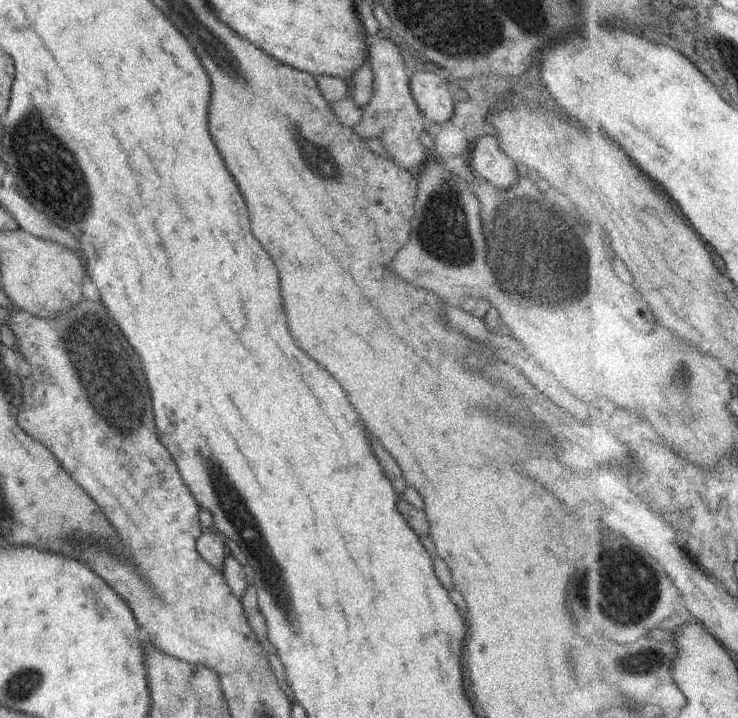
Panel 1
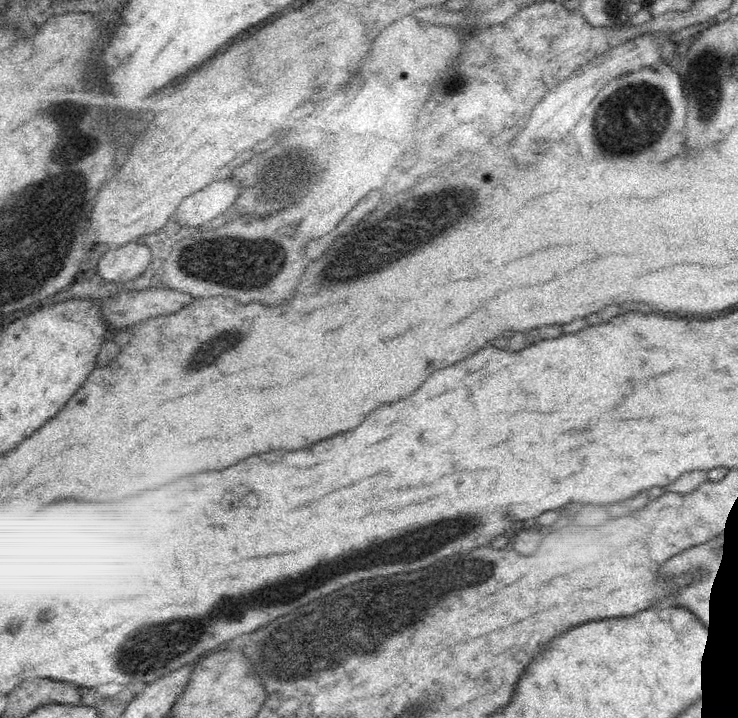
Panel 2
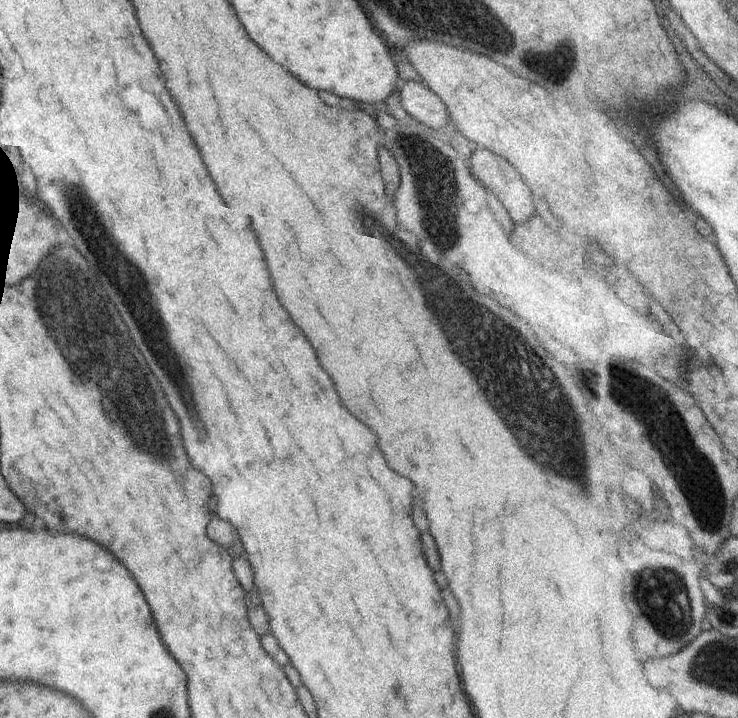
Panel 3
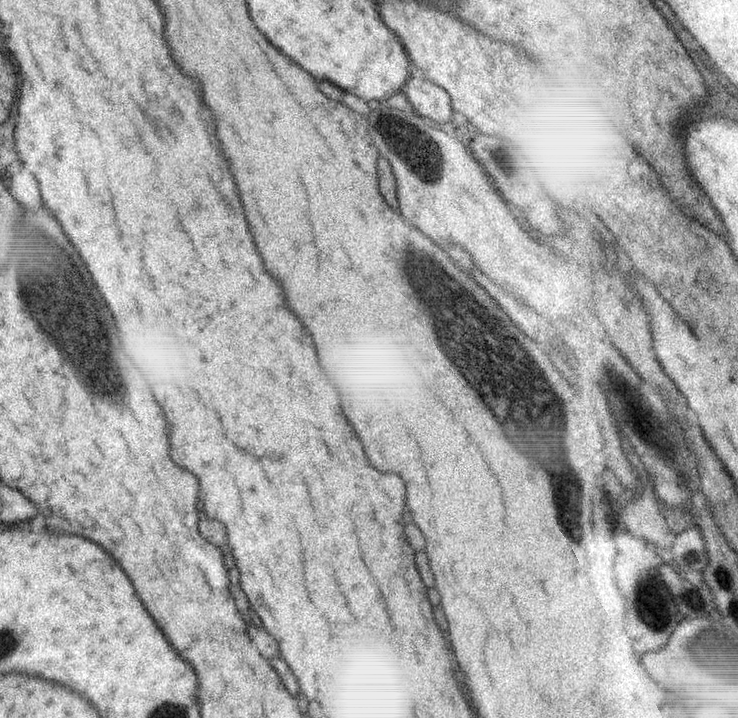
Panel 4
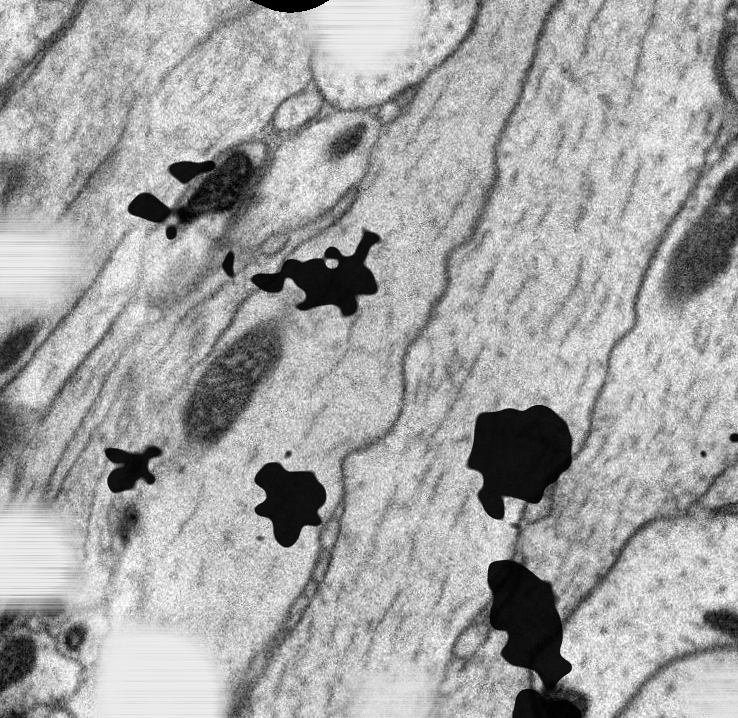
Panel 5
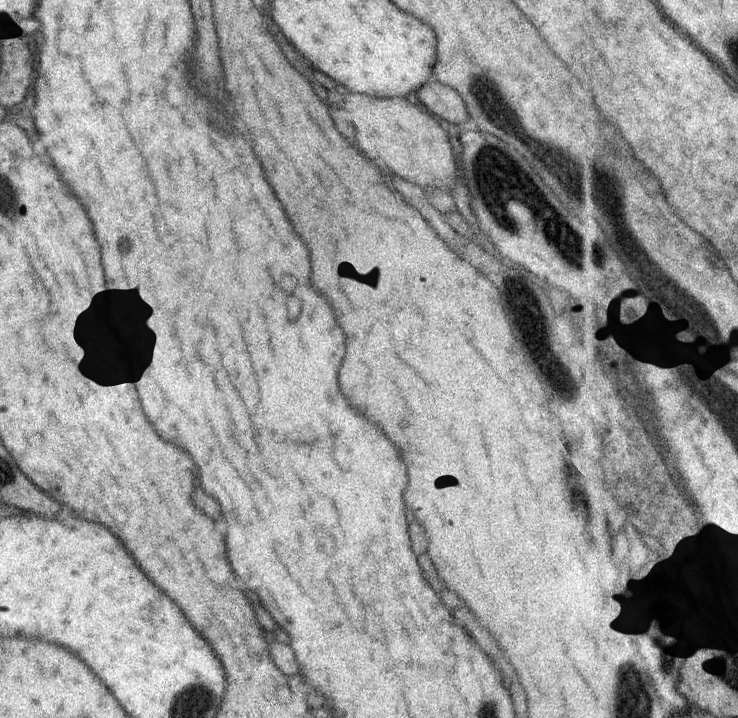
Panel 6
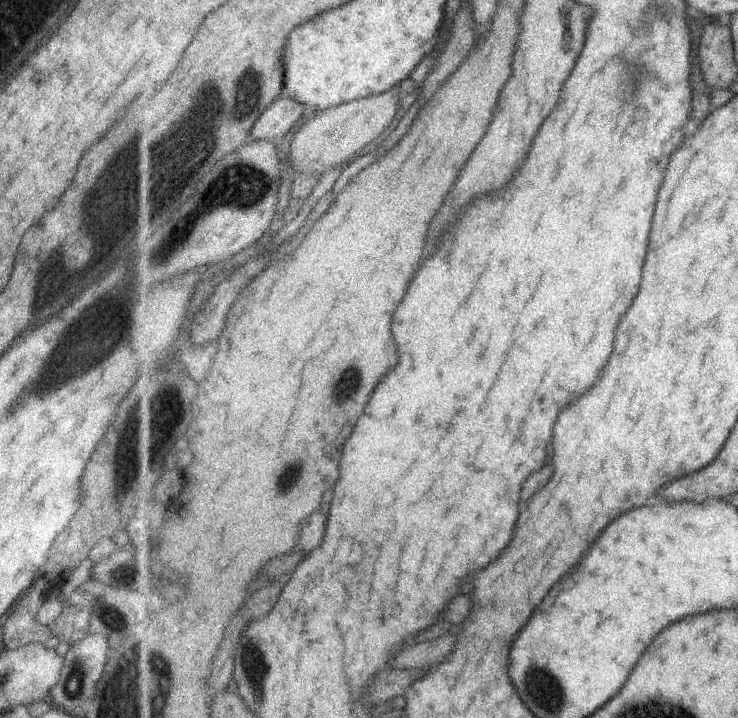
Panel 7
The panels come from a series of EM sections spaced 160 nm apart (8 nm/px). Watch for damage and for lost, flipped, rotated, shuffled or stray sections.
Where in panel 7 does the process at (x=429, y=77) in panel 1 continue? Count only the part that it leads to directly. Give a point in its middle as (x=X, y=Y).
(x=274, y=121)

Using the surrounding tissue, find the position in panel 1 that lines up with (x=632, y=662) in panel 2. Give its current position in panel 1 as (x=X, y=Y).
(x=101, y=658)

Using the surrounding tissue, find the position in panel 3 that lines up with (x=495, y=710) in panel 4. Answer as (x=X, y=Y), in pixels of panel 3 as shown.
(x=499, y=703)

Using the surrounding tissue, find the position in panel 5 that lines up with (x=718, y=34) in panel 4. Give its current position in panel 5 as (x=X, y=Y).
(x=12, y=44)

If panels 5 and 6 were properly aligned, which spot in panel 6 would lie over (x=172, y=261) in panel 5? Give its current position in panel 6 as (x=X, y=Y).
(x=558, y=252)

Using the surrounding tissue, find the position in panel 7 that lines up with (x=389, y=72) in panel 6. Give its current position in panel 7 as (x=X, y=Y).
(x=341, y=81)

